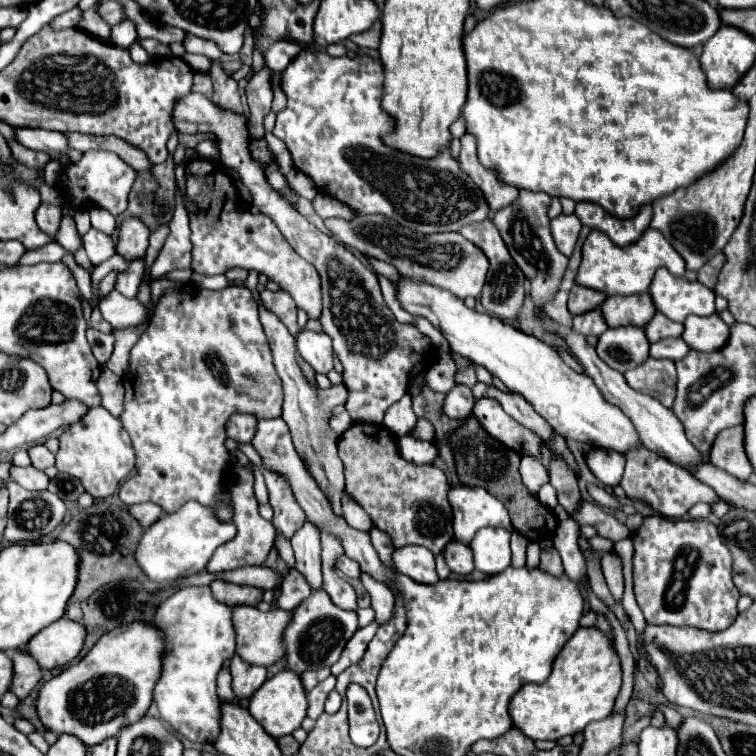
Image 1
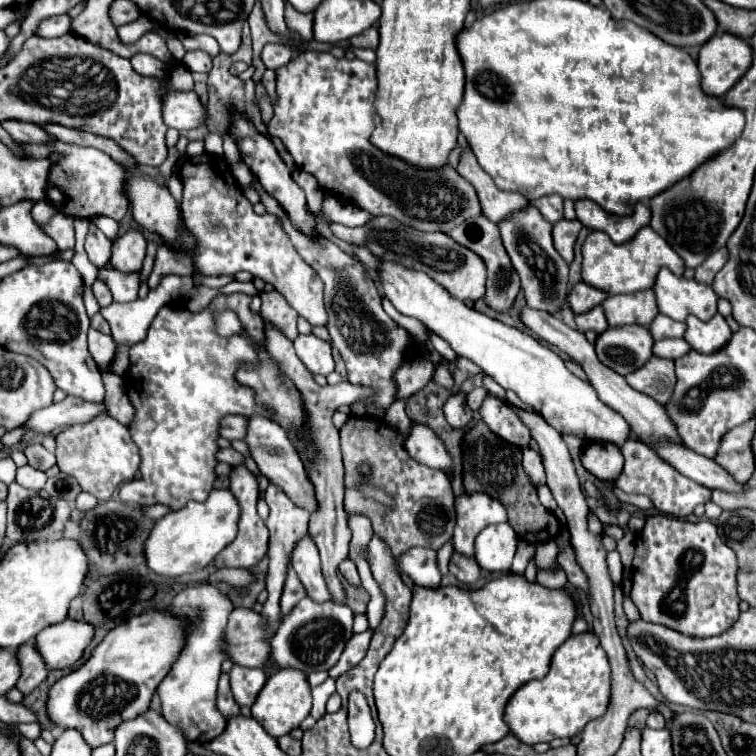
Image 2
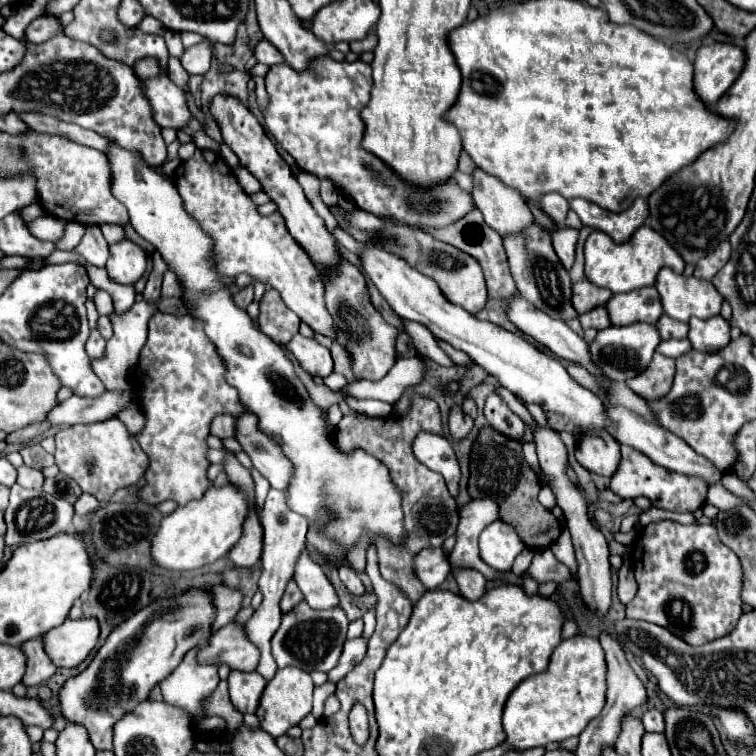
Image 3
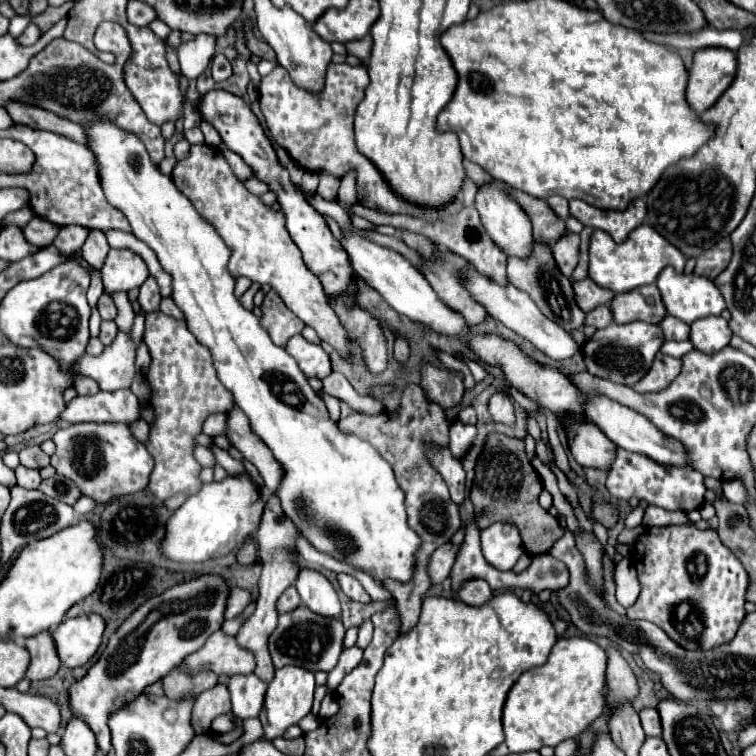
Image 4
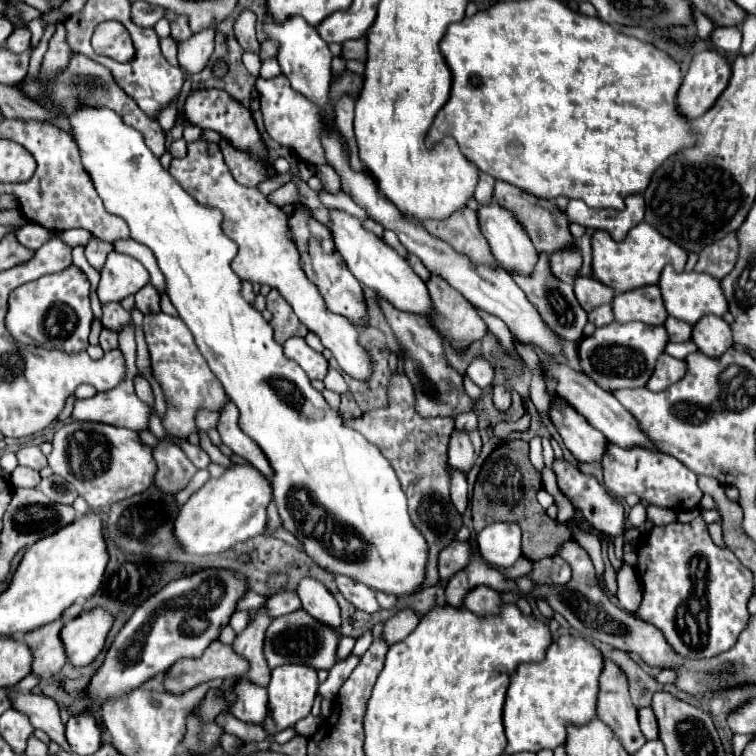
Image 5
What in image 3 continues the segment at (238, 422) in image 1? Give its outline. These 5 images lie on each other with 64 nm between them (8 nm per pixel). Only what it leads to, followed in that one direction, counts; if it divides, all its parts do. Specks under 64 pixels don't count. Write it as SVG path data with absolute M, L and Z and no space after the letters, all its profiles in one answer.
M218 414L210 424L210 434L218 438L230 438L234 436L234 416L230 414Z

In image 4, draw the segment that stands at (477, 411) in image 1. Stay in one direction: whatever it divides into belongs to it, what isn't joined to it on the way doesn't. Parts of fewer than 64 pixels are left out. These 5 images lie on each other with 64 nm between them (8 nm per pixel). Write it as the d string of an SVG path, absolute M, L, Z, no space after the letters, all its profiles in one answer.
M496 392L496 394L490 398L490 414L492 414L492 418L498 420L498 422L504 422L504 424L514 422L512 402L510 402L510 398L508 398L506 392Z

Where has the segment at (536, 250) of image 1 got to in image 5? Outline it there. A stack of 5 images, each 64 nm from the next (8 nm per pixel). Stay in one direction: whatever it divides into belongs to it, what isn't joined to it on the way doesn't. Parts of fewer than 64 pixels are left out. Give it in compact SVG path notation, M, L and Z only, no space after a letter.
M540 256L538 264L534 268L534 272L528 278L522 276L514 276L518 280L518 286L522 288L522 292L526 294L526 298L534 304L534 308L538 310L538 314L542 316L544 324L554 330L562 340L566 342L578 342L584 338L584 326L586 326L586 312L582 310L582 306L578 304L574 290L570 284L562 284L558 280L554 280L554 276L550 276L550 266L548 266L548 256Z

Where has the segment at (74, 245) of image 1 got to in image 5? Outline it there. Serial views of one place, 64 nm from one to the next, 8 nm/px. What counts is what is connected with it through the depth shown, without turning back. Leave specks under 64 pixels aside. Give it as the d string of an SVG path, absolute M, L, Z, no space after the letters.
M26 222L20 230L16 230L16 238L22 246L30 248L30 250L38 250L46 240L50 240L52 232L42 228L40 224L32 224L32 222Z

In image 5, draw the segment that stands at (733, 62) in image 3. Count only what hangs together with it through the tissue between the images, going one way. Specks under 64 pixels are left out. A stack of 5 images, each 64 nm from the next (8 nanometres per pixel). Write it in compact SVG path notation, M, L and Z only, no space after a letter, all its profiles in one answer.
M698 52L692 58L692 64L676 94L678 114L686 120L702 116L710 106L714 106L716 98L724 92L730 74L732 66L720 52Z

